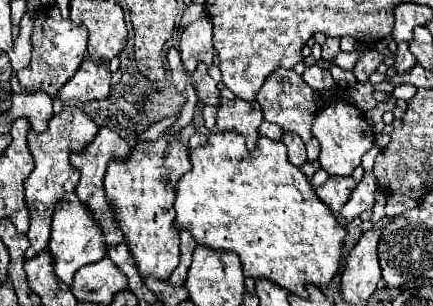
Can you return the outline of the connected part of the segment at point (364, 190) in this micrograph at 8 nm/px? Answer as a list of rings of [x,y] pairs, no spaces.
[[[365,172],[363,180],[357,184],[357,188],[351,192],[347,204],[339,212],[339,220],[343,224],[349,224],[363,210],[371,210],[373,208],[373,202],[375,202],[373,200],[375,190],[377,190],[377,178],[375,178],[375,174],[373,172]]]

